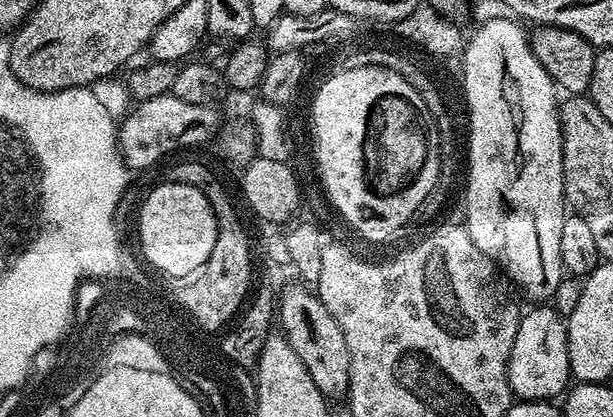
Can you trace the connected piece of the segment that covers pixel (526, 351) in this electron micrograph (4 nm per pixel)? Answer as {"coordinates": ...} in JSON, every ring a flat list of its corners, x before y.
{"coordinates":[[541,311,534,317,533,327,518,326,509,354,507,384,509,383,510,389,521,399,553,399,556,395,561,397,570,386,569,352,562,344,560,347,553,343,549,336,549,322,552,319,551,312]]}

